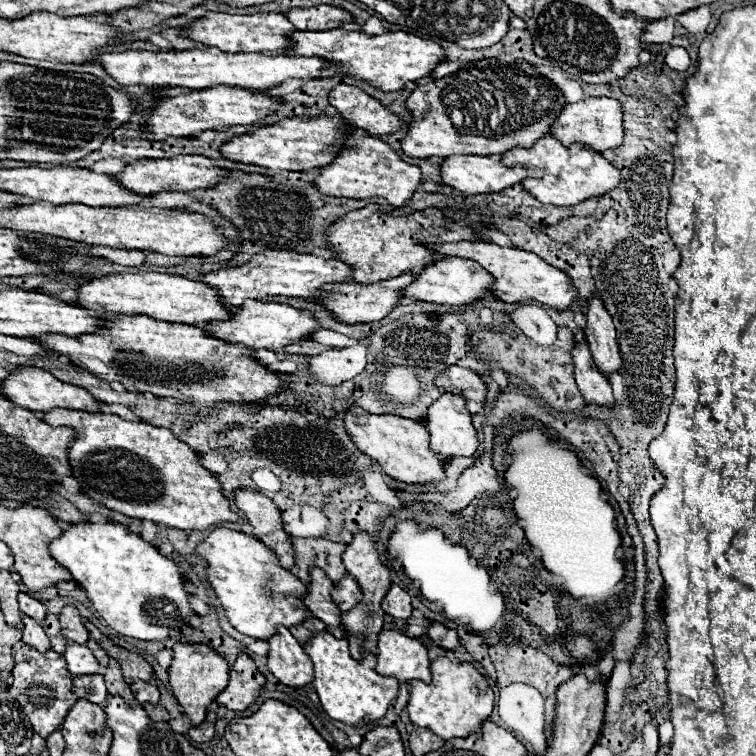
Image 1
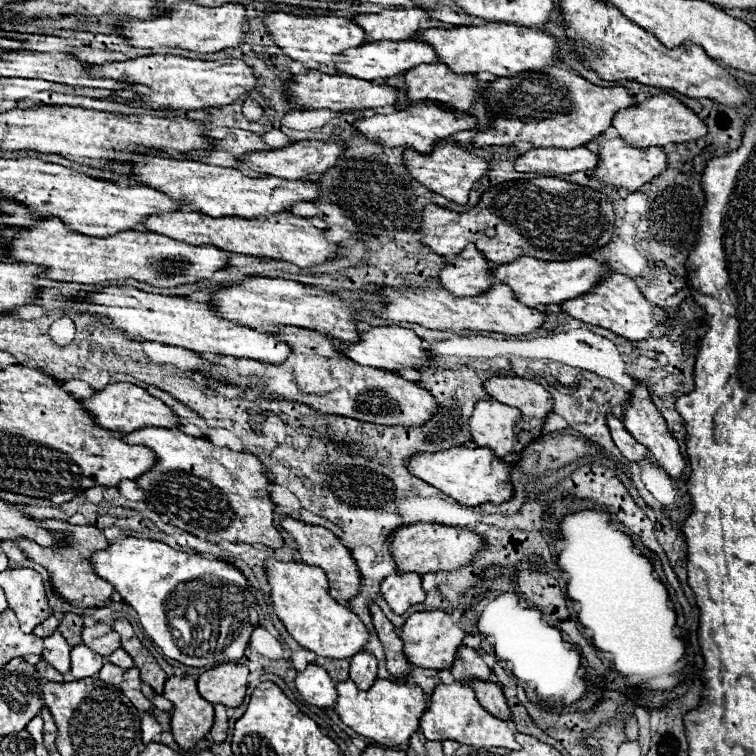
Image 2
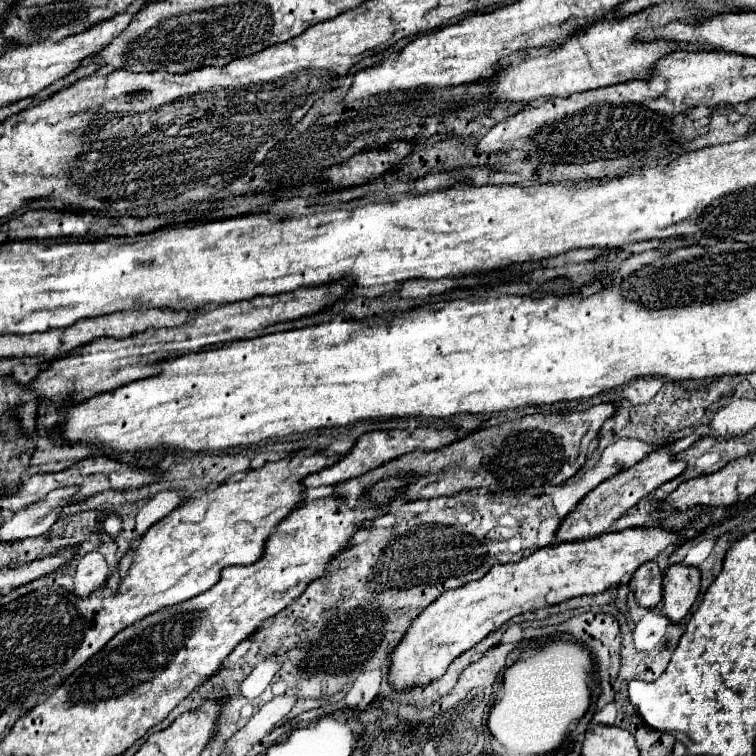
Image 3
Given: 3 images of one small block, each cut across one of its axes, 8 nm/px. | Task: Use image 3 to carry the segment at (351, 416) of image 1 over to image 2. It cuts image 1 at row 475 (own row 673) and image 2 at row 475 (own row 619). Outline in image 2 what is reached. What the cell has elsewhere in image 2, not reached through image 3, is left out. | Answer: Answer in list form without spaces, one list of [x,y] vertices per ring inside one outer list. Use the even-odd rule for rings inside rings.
[[[450,448],[446,452],[438,454],[416,454],[408,460],[408,470],[414,472],[414,476],[426,480],[446,496],[458,500],[462,506],[480,506],[486,502],[502,504],[508,502],[514,496],[510,470],[512,464],[500,460],[494,456],[490,448]]]

